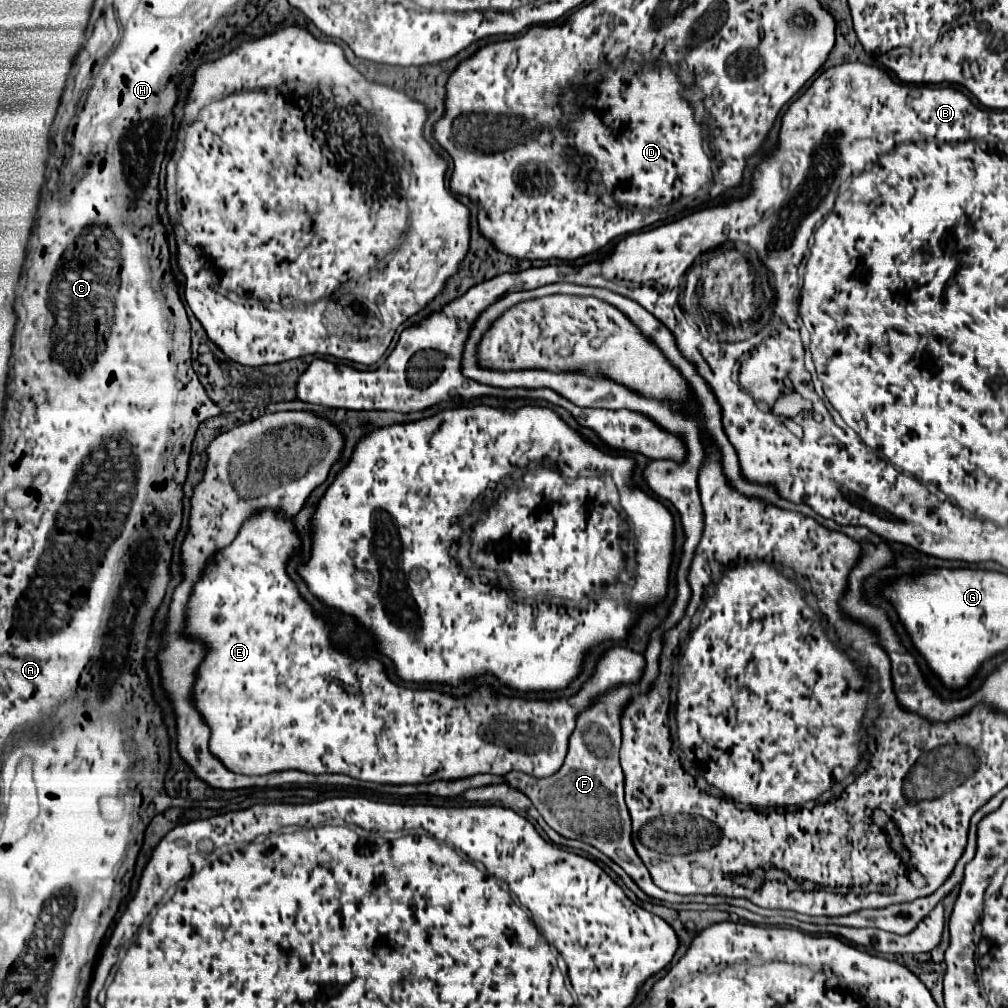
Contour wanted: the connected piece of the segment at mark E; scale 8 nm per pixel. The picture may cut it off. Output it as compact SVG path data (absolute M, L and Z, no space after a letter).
M261 511L259 515L255 515L253 519L249 519L243 529L239 531L237 539L221 549L213 561L207 565L203 579L195 585L195 591L191 595L191 603L189 603L189 611L187 611L187 633L193 637L199 637L205 641L205 645L209 647L209 653L199 669L197 675L197 683L195 683L195 691L193 691L193 699L201 709L201 715L207 719L209 727L211 727L211 753L215 757L219 757L225 767L229 767L235 773L243 773L243 775L267 775L273 771L285 771L285 769L299 769L299 771L307 771L307 773L345 773L351 775L355 779L363 779L363 781L375 781L375 783L395 783L395 785L405 785L405 783L425 783L431 779L459 779L459 777L467 777L473 773L493 773L493 775L505 775L509 771L523 771L527 775L533 777L549 777L555 775L567 755L567 741L569 735L575 729L575 719L579 713L583 713L585 709L589 709L591 705L597 703L597 699L601 695L605 695L607 691L619 687L619 685L631 685L637 683L643 677L645 671L645 657L629 651L625 647L613 647L609 649L599 665L595 675L583 685L583 689L571 697L571 699L555 699L555 701L525 701L521 697L497 697L495 693L491 693L489 689L477 689L473 695L469 695L467 699L453 699L449 695L443 693L435 693L431 689L413 689L413 687L401 687L397 683L393 683L385 671L383 665L377 659L351 659L349 655L337 651L331 641L329 641L329 631L325 627L325 623L311 611L311 607L301 599L295 583L289 579L289 575L285 573L285 561L299 549L299 539L295 535L295 525L291 521L281 521L275 519L273 511Z

